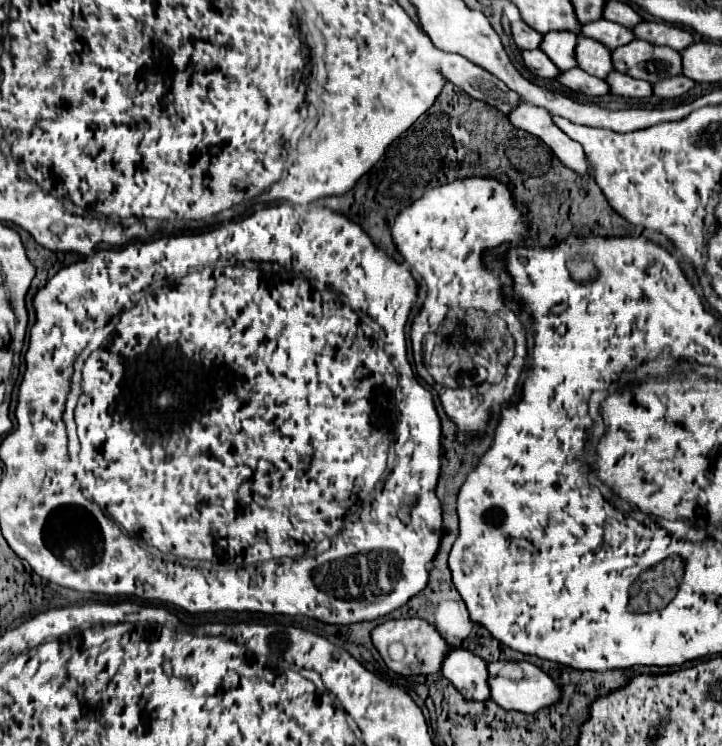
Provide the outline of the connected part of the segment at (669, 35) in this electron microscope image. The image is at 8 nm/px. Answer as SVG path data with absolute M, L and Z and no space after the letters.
M642 22L634 28L634 34L638 34L640 40L646 40L658 46L670 46L678 52L694 44L694 38L688 30L674 24L666 24L666 22Z

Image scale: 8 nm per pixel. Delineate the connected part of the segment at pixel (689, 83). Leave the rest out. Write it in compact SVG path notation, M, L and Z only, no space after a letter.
M674 76L674 78L654 84L654 94L660 98L678 98L678 96L686 94L688 90L692 90L694 86L696 86L694 80L690 80L686 76Z

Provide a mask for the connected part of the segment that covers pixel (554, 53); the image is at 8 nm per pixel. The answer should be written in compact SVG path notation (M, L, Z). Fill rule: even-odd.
M550 32L550 34L544 34L540 48L550 56L550 60L560 70L572 70L572 68L578 68L578 64L574 62L576 38L578 36L570 32Z

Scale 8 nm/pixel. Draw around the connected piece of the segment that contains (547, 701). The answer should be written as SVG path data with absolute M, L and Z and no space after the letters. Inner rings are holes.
M492 662L488 664L488 672L490 672L490 694L492 700L502 706L504 710L514 710L514 712L522 712L522 714L536 714L542 708L550 708L558 704L558 698L562 698L562 690L558 690L558 684L538 666L530 664L530 662L516 662L516 668L520 668L524 672L522 680L512 680L504 676L504 664L514 664L514 662Z

